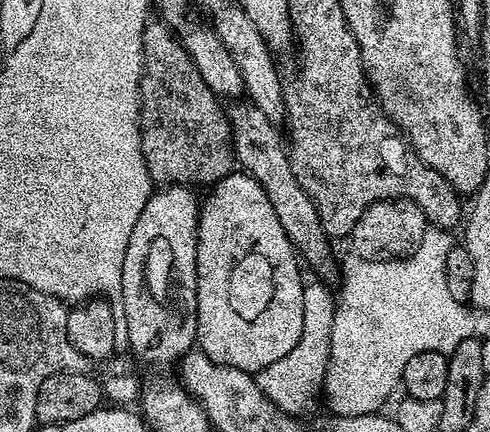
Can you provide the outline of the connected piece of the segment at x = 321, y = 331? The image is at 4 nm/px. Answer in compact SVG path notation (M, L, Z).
M305 283L302 294L302 338L298 338L298 346L278 358L271 366L266 366L258 373L258 383L275 404L289 414L301 414L316 399L321 399L324 387L324 375L330 358L330 330L334 330L334 314L337 297L324 284Z

